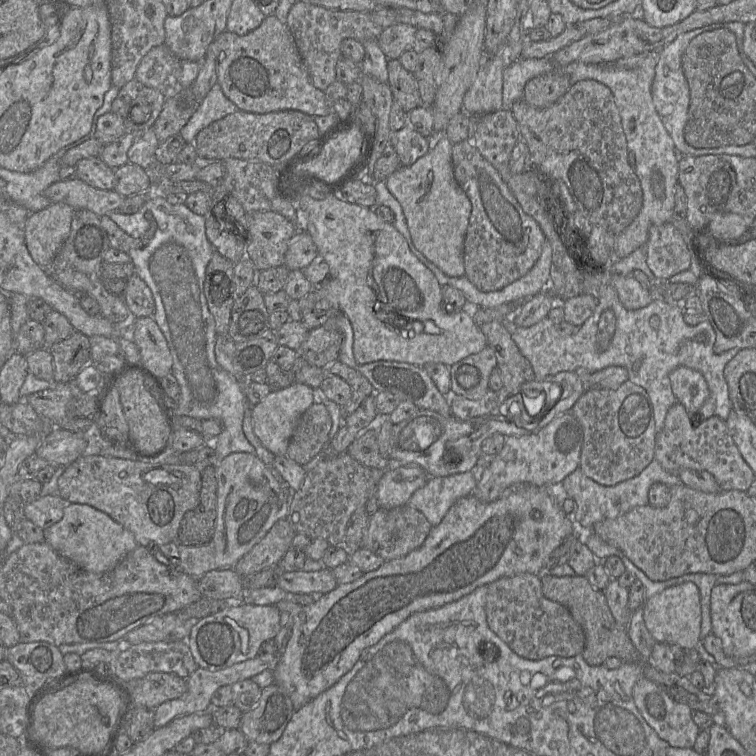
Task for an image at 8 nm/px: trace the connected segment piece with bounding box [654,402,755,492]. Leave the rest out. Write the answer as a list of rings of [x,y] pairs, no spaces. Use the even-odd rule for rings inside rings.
[[[676,402],[667,412],[662,430],[656,434],[654,459],[670,473],[678,475],[681,469],[705,470],[713,475],[721,490],[746,492],[755,474],[741,456],[726,422],[717,416],[703,422],[700,418],[690,421],[685,407]]]

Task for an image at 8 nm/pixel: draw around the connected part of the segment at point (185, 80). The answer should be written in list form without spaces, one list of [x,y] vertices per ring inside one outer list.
[[[163,43],[141,59],[135,79],[170,98],[191,87],[199,70],[200,62],[179,59]]]

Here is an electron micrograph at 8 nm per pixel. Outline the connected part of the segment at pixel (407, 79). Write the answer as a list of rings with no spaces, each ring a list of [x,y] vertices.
[[[388,59],[387,70],[387,83],[394,101],[398,102],[405,112],[421,105],[421,97],[414,74],[408,72],[398,59]]]

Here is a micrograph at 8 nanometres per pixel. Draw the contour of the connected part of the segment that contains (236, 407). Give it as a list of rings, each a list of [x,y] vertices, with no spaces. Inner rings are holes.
[[[155,194],[134,214],[122,214],[115,211],[106,216],[129,236],[141,241],[141,248],[133,248],[127,254],[130,257],[135,274],[147,284],[153,294],[155,301],[153,319],[162,331],[172,356],[171,374],[180,388],[176,415],[198,420],[218,420],[222,424],[223,430],[213,440],[212,448],[220,458],[225,458],[232,453],[255,455],[255,448],[245,437],[242,427],[247,399],[241,381],[224,370],[217,363],[215,357],[215,322],[204,295],[206,268],[215,249],[206,236],[204,216],[195,214],[185,204],[170,204],[162,194]]]

